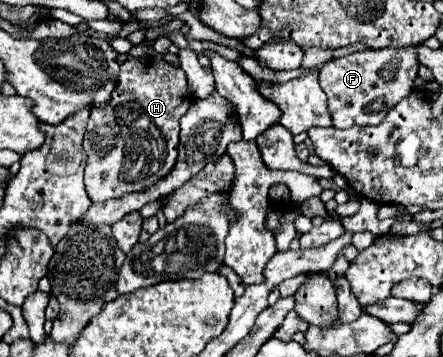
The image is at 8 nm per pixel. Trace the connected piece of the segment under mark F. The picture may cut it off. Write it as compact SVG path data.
M369 48L365 52L327 62L319 72L319 82L329 98L329 114L333 126L377 126L383 120L383 112L389 112L397 100L405 98L413 90L417 68L419 60L415 48Z

